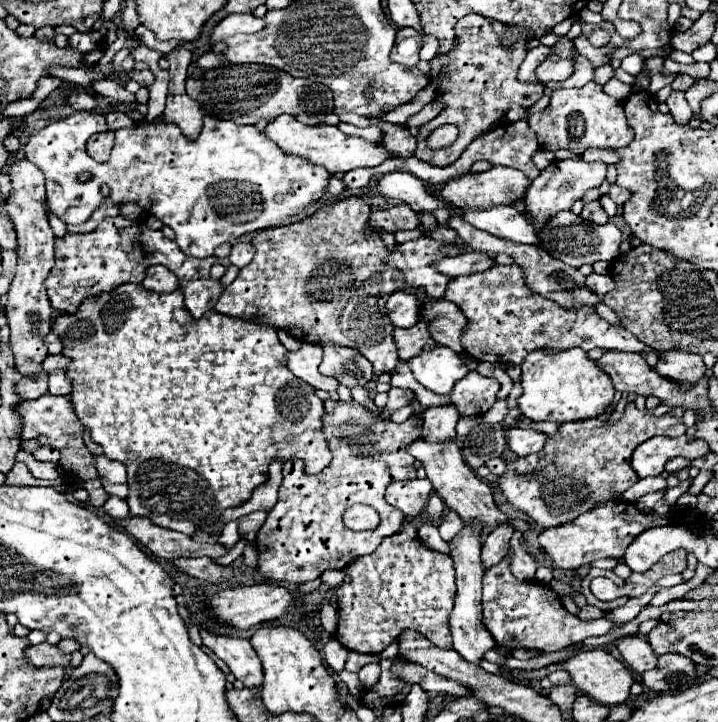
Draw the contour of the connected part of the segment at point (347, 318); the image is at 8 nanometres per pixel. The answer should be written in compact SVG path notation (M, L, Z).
M343 197L335 203L323 205L317 213L305 217L303 221L259 231L251 241L257 249L253 261L243 267L237 279L223 291L215 311L239 319L255 319L255 315L263 317L267 323L277 325L303 343L333 343L351 347L373 363L373 371L377 375L393 375L399 363L399 355L393 341L395 327L387 317L385 303L397 287L405 287L405 279L401 271L385 263L385 257L389 257L393 251L383 245L377 233L367 231L369 215L371 207L365 203L365 199Z

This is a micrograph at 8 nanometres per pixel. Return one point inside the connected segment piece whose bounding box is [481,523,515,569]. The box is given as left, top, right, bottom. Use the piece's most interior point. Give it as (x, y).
(497, 541)

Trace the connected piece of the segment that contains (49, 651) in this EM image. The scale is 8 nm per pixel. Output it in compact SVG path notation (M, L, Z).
M41 643L37 647L29 645L25 649L25 653L27 653L27 659L31 659L31 663L37 668L47 667L47 665L63 665L63 667L67 667L69 661L71 661L69 653L61 653L57 649L57 645L49 645L49 643Z

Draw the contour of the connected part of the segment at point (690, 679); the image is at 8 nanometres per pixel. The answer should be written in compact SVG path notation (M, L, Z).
M661 655L655 669L641 675L643 685L649 693L667 695L667 693L683 693L697 683L695 663L691 663L683 655Z

